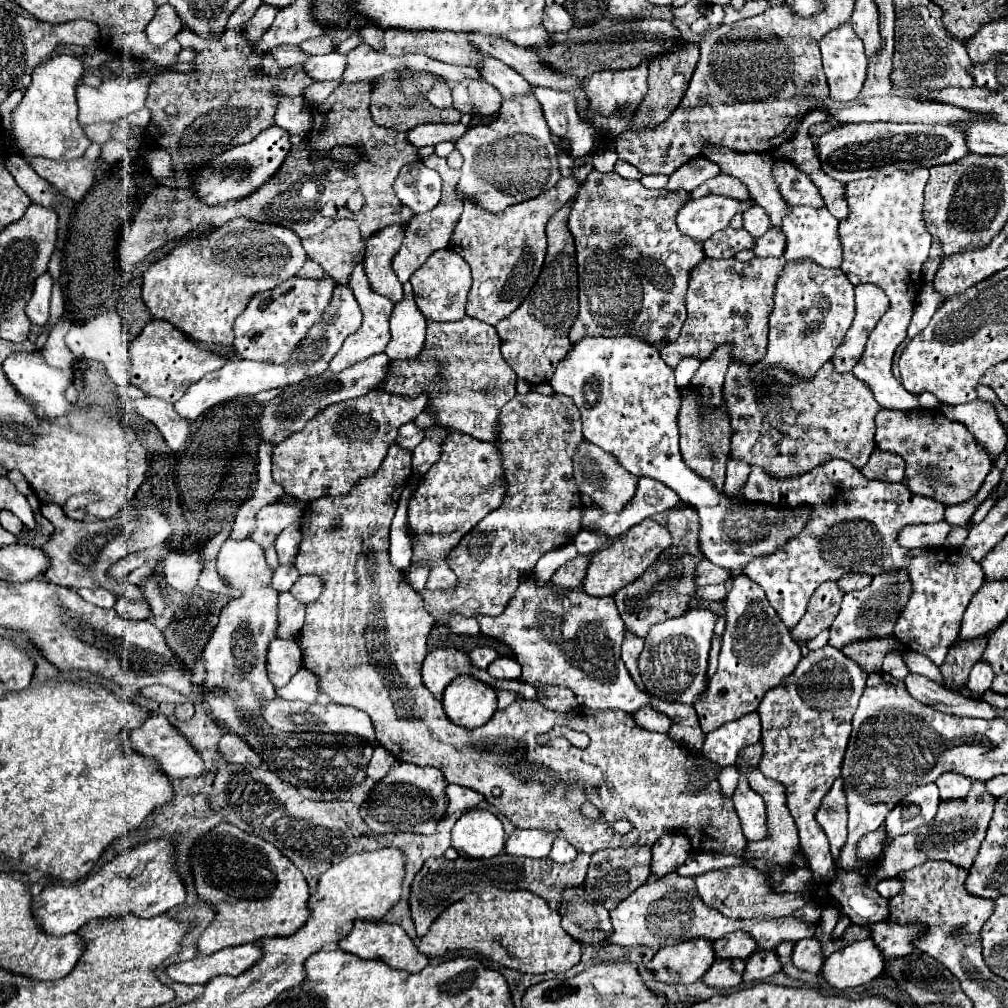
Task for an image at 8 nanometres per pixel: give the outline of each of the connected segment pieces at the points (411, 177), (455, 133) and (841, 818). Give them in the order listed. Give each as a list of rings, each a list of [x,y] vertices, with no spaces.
[[[413,161],[399,171],[393,191],[403,205],[413,209],[413,213],[427,213],[439,203],[441,179],[421,161]]]
[[[429,123],[429,125],[419,125],[407,131],[407,143],[413,147],[427,147],[427,145],[437,145],[441,141],[455,141],[465,129],[465,125],[455,123]]]
[[[839,779],[833,783],[829,793],[821,799],[821,807],[817,809],[815,819],[827,833],[831,855],[833,855],[833,867],[837,869],[839,851],[847,843],[847,803],[843,795],[843,783],[839,783]]]

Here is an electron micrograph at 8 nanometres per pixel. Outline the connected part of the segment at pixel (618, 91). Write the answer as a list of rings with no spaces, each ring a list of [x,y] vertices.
[[[647,65],[619,71],[597,71],[591,77],[587,77],[587,81],[583,81],[583,87],[589,93],[591,109],[601,111],[603,115],[615,113],[617,109],[621,113],[631,113],[647,93]]]

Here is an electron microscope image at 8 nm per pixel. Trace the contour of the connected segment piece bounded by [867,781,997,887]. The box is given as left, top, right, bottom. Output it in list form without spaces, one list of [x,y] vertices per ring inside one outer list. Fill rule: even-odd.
[[[973,781],[971,791],[963,799],[947,799],[941,801],[939,811],[935,815],[935,825],[923,827],[921,831],[913,831],[911,835],[901,835],[899,839],[893,839],[891,845],[885,851],[883,863],[875,863],[875,875],[867,877],[867,885],[875,887],[881,879],[893,877],[901,871],[909,871],[911,867],[925,863],[925,861],[951,861],[957,867],[971,869],[973,859],[979,853],[981,841],[985,839],[987,825],[993,815],[995,797],[985,789],[985,783]]]

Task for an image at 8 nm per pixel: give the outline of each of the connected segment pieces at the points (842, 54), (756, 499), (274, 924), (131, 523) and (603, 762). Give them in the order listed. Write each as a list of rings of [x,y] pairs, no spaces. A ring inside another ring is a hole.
[[[841,25],[833,31],[829,31],[821,41],[821,55],[823,55],[823,67],[825,75],[831,87],[831,97],[833,99],[855,99],[863,87],[865,81],[865,69],[867,69],[867,57],[865,57],[865,47],[863,41],[855,35],[851,25]]]
[[[831,459],[795,479],[775,479],[759,471],[759,467],[751,467],[743,497],[749,503],[773,507],[811,505],[815,509],[799,535],[791,537],[773,553],[753,559],[741,571],[745,577],[759,583],[769,605],[789,629],[799,623],[813,591],[821,583],[837,581],[845,573],[879,575],[905,571],[911,579],[911,597],[897,617],[895,637],[907,649],[927,655],[937,667],[943,663],[951,643],[955,643],[959,623],[971,597],[983,585],[983,571],[979,571],[977,561],[965,559],[965,555],[957,555],[957,551],[953,555],[951,549],[905,549],[899,547],[897,537],[907,525],[941,521],[945,505],[909,493],[903,483],[867,479],[859,469],[841,459]]]
[[[219,823],[191,847],[189,863],[199,897],[215,909],[215,919],[197,941],[203,955],[231,945],[255,943],[261,937],[291,935],[309,917],[305,877],[275,845],[255,833],[245,833],[231,823]]]
[[[43,503],[41,505],[43,517],[49,521],[57,521],[55,535],[41,547],[41,551],[49,557],[49,567],[43,573],[43,577],[51,583],[63,585],[63,587],[105,587],[113,591],[117,597],[131,597],[131,599],[145,599],[137,585],[125,585],[119,589],[119,581],[107,579],[107,569],[119,561],[119,557],[125,557],[129,551],[149,549],[155,545],[165,543],[165,539],[171,535],[171,525],[165,519],[159,509],[133,509],[129,513],[123,513],[121,517],[111,517],[103,521],[75,521],[69,519],[61,507],[55,503]]]
[[[391,445],[389,453],[387,453],[387,459],[383,459],[381,467],[369,475],[369,477],[363,477],[359,479],[359,483],[353,485],[353,489],[349,493],[343,493],[343,495],[325,495],[323,499],[315,499],[307,505],[303,517],[301,517],[301,533],[303,533],[303,541],[301,541],[301,547],[299,547],[299,555],[295,559],[295,569],[299,571],[299,575],[317,575],[321,581],[323,581],[323,593],[319,595],[319,599],[315,599],[313,603],[307,603],[305,605],[305,625],[301,629],[301,651],[303,651],[303,667],[309,669],[311,673],[317,675],[319,679],[319,689],[323,693],[327,693],[331,697],[333,703],[339,703],[339,705],[351,705],[355,709],[361,709],[365,711],[371,721],[375,723],[375,729],[377,729],[377,735],[379,735],[379,741],[381,745],[393,753],[395,759],[399,761],[405,761],[405,763],[413,763],[413,765],[429,765],[429,767],[437,767],[439,771],[443,771],[445,775],[445,781],[447,783],[455,783],[455,785],[463,785],[463,787],[469,787],[473,791],[479,791],[493,807],[499,809],[499,813],[503,813],[515,827],[519,829],[543,829],[543,831],[551,831],[563,839],[567,839],[577,851],[581,853],[595,853],[599,849],[609,849],[609,847],[631,847],[635,843],[639,845],[647,845],[651,847],[661,835],[665,833],[685,833],[689,837],[689,843],[691,843],[691,849],[693,851],[701,851],[701,853],[719,853],[719,855],[743,855],[745,853],[745,847],[747,847],[747,839],[741,831],[741,825],[739,825],[739,817],[735,815],[735,807],[733,807],[733,801],[727,799],[723,793],[721,793],[721,787],[719,787],[719,781],[715,777],[705,777],[705,775],[699,775],[699,771],[695,771],[695,763],[691,759],[691,753],[687,751],[685,745],[681,743],[675,743],[673,739],[669,739],[667,735],[659,735],[659,733],[653,733],[653,731],[647,731],[647,729],[641,729],[631,715],[623,713],[623,711],[613,711],[613,709],[607,709],[607,711],[595,711],[595,709],[587,709],[587,707],[575,707],[573,711],[567,711],[567,713],[557,713],[557,711],[549,711],[545,709],[543,705],[539,705],[537,701],[527,701],[527,699],[521,699],[521,701],[513,701],[509,707],[501,709],[501,711],[495,711],[493,717],[477,727],[477,729],[465,729],[465,727],[457,727],[449,721],[449,717],[445,715],[443,711],[443,705],[441,701],[437,701],[431,691],[427,691],[427,687],[423,685],[423,679],[421,679],[421,663],[427,655],[427,635],[435,623],[435,619],[431,619],[431,615],[427,615],[427,609],[423,607],[423,599],[419,599],[419,593],[407,583],[405,575],[401,571],[395,571],[393,567],[389,567],[389,559],[387,559],[387,547],[389,547],[389,527],[391,527],[391,519],[395,515],[395,507],[397,507],[397,501],[403,493],[403,489],[407,487],[409,483],[409,477],[411,477],[411,453],[409,451],[403,451],[399,445]],[[555,725],[565,725],[573,731],[581,731],[585,735],[589,735],[591,743],[587,749],[577,749],[573,747],[565,737],[557,737],[557,739],[551,739],[547,743],[537,743],[537,735],[543,735],[547,733],[549,729],[553,729]],[[495,787],[501,787],[501,797],[493,797],[493,789]],[[589,801],[593,803],[599,811],[601,811],[601,819],[593,821],[593,819],[587,819],[583,813],[581,813],[581,805]],[[617,819],[625,819],[633,825],[633,831],[629,831],[627,835],[619,835],[615,833],[611,827],[609,827],[609,821],[617,821]]]

